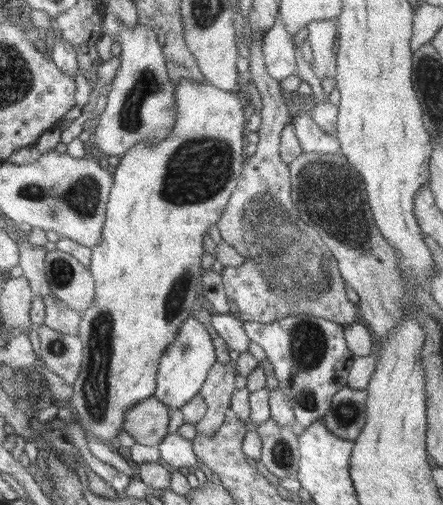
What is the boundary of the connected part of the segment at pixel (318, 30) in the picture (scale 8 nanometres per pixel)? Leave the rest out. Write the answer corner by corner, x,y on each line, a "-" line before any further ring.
314,20
308,23
306,27
308,28
307,40
314,56
311,70
314,71
320,81
332,79
337,72
337,55
334,54
334,40
337,33
335,21

